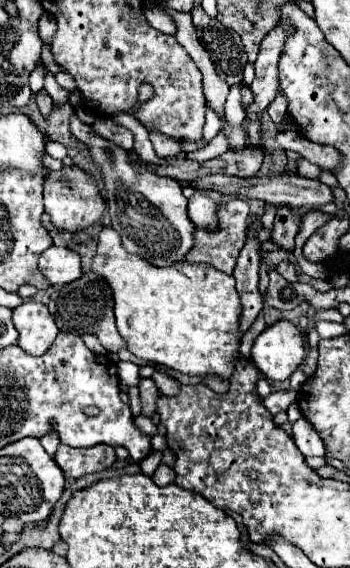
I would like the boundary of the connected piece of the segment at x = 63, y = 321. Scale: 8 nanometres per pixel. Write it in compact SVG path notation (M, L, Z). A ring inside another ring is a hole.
M85 272L79 280L57 288L51 294L49 312L53 314L53 318L55 318L61 332L73 332L77 336L95 334L101 340L101 344L105 346L105 350L109 350L109 352L117 352L117 350L125 348L125 342L123 342L123 338L119 336L119 332L115 328L111 288L95 272Z

